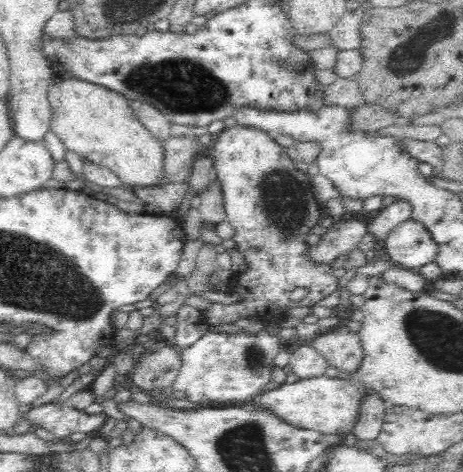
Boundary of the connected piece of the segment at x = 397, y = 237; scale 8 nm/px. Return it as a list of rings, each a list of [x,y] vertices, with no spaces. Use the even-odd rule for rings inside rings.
[[[413,218],[391,228],[384,246],[388,260],[397,262],[403,269],[416,272],[425,264],[435,262],[439,254],[438,244],[431,233]]]

